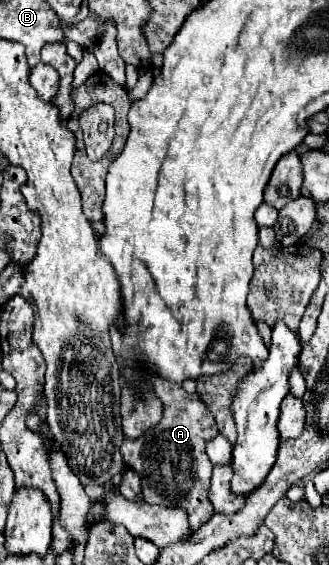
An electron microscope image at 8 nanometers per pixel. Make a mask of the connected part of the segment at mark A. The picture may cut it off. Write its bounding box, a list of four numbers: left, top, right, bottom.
[120,374,218,532]

